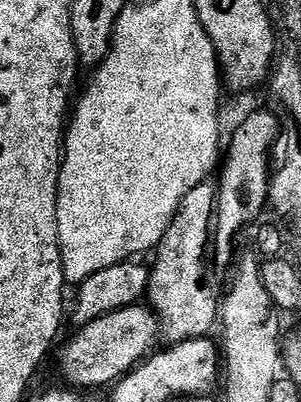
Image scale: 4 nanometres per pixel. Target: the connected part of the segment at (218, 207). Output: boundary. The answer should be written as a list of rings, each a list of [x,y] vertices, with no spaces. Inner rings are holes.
[[[274,110],[255,111],[247,115],[239,123],[239,128],[231,135],[231,140],[226,140],[225,154],[221,159],[221,166],[217,171],[217,186],[219,196],[215,202],[215,225],[213,228],[213,263],[216,268],[232,266],[236,258],[235,238],[269,207],[271,198],[271,150],[275,147],[275,139],[279,136],[279,119]]]

